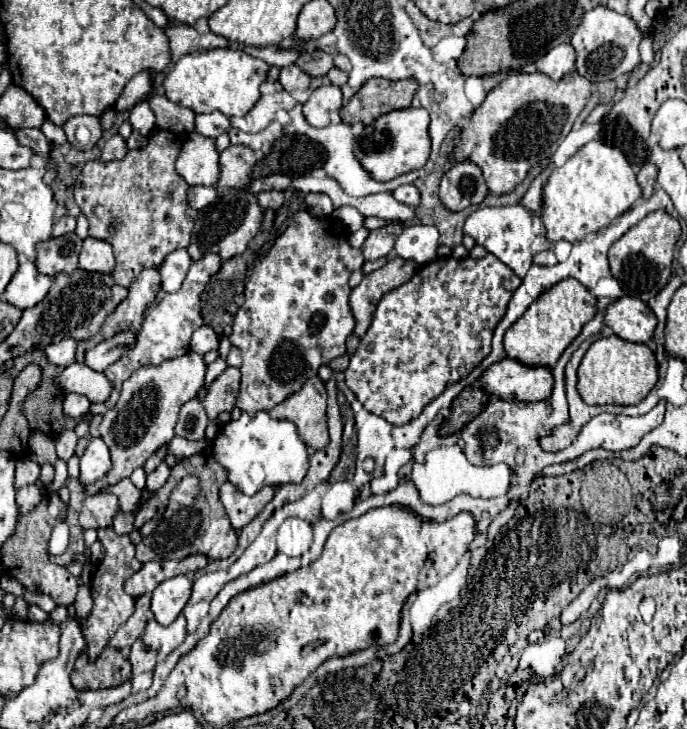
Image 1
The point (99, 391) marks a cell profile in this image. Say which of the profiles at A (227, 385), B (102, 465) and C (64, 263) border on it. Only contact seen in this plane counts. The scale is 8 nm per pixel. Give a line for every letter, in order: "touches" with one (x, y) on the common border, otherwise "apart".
A: apart
B: apart
C: apart

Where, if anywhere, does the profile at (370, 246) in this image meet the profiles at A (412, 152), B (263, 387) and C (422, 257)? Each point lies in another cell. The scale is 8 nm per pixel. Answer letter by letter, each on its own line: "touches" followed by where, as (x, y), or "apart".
A: apart
B: touches (363, 255)
C: touches (396, 239)

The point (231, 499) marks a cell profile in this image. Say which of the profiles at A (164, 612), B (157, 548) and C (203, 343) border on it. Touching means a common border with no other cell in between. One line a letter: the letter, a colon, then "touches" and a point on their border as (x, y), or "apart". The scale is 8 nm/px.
A: apart
B: touches (224, 507)
C: apart

